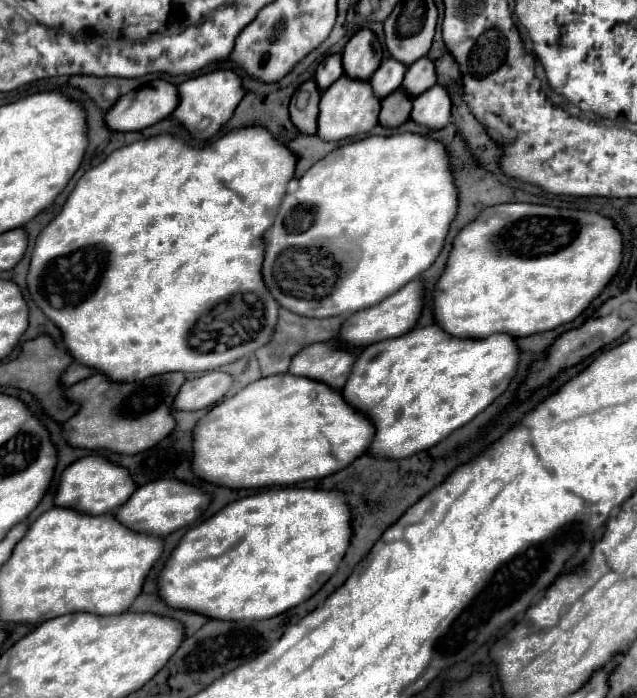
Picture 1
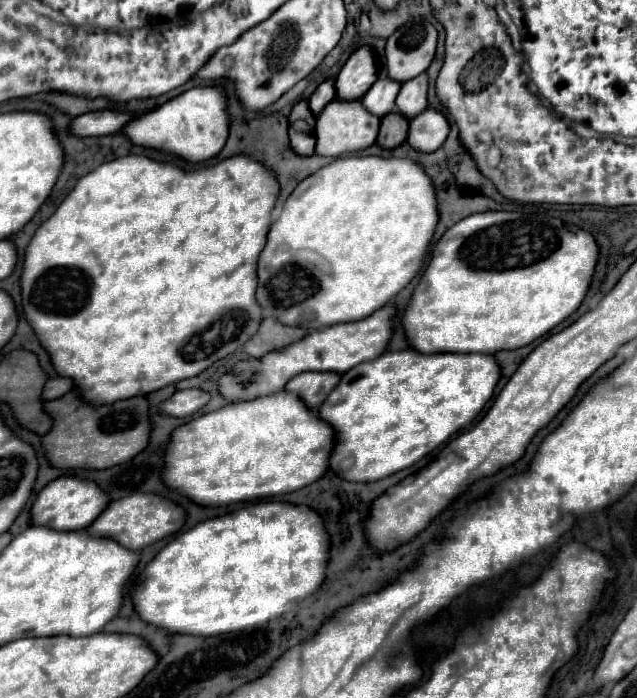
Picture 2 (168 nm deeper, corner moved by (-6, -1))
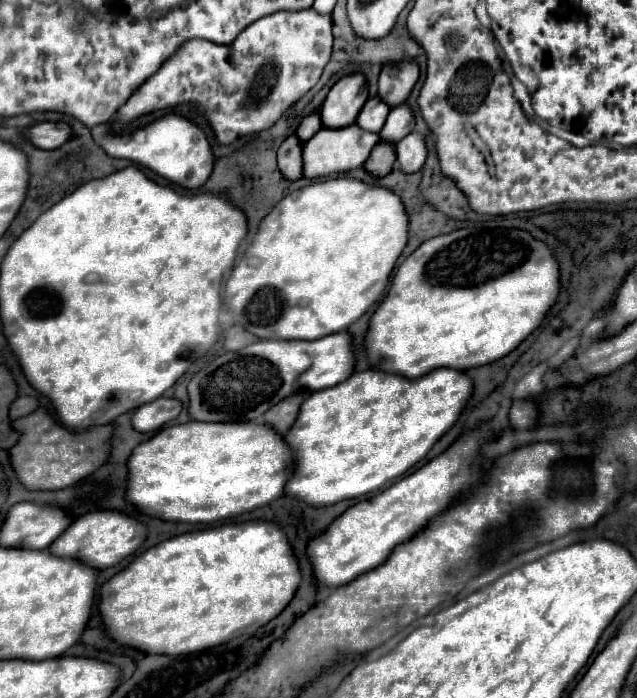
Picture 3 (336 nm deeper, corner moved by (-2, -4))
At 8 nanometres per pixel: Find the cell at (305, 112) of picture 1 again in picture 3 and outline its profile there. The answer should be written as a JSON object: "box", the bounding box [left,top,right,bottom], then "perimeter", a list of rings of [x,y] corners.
{"box":[277,136,303,180],"perimeter":[[[289,136],[287,140],[283,140],[279,152],[277,152],[277,160],[279,160],[279,172],[283,174],[285,180],[299,180],[303,176],[303,158],[301,158],[301,142],[297,140],[297,136]]]}

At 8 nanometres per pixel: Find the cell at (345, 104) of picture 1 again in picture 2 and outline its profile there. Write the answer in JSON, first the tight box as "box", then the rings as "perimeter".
{"box":[315,99,379,157],"perimeter":[[[333,99],[319,115],[317,115],[317,127],[315,127],[315,135],[317,135],[317,147],[315,153],[317,155],[327,155],[327,157],[335,157],[341,153],[351,153],[351,151],[361,151],[367,149],[369,145],[375,143],[377,133],[379,133],[379,117],[369,113],[361,99],[353,99],[353,101],[341,101],[341,99]]]}

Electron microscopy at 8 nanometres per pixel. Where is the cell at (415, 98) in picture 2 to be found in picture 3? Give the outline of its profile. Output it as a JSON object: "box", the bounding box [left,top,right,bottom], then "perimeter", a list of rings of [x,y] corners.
{"box":[379,104,415,144],"perimeter":[[[401,104],[397,108],[393,108],[387,116],[385,126],[379,132],[379,142],[391,142],[397,144],[399,140],[403,140],[407,134],[411,134],[415,128],[415,120],[413,120],[413,112],[407,104]]]}

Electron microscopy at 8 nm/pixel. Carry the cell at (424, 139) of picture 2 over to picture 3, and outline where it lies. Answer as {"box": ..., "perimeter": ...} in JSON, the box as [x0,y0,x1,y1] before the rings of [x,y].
{"box":[395,132,427,174],"perimeter":[[[411,132],[401,142],[395,144],[395,154],[397,154],[397,168],[401,172],[405,174],[419,172],[427,158],[427,146],[423,136],[417,132]]]}

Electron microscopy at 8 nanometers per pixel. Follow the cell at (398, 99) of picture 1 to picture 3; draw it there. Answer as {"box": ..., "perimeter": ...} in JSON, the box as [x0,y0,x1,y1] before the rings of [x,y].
{"box":[365,142,395,178],"perimeter":[[[379,142],[377,148],[373,148],[369,160],[365,162],[365,170],[377,178],[387,176],[395,166],[395,148],[387,142]]]}

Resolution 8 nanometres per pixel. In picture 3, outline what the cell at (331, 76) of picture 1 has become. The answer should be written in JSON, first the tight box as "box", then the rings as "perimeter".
{"box":[297,112,321,142],"perimeter":[[[313,112],[311,116],[303,118],[301,126],[297,128],[297,138],[299,138],[301,142],[307,142],[309,136],[313,136],[313,132],[317,132],[317,128],[321,128],[321,120],[319,120],[319,114]]]}

